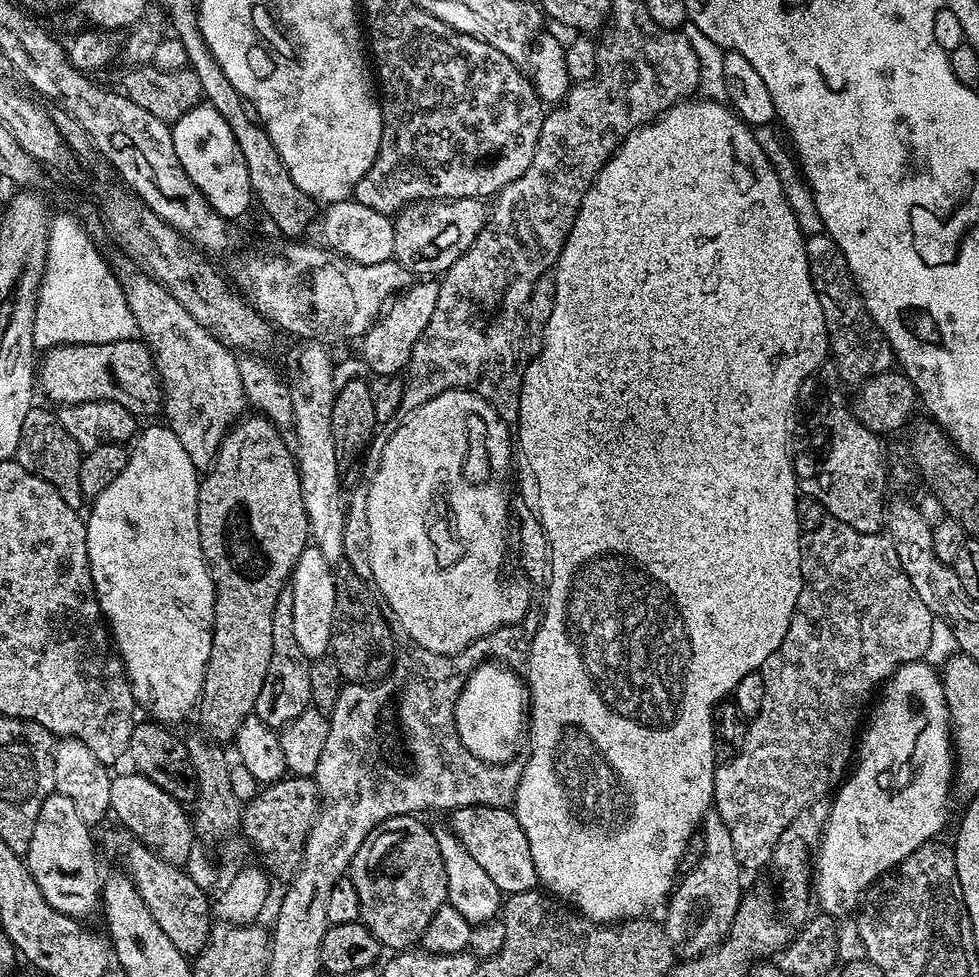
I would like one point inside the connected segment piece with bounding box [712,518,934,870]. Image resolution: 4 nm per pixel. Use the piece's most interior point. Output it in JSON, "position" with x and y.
{"position":[858,619]}

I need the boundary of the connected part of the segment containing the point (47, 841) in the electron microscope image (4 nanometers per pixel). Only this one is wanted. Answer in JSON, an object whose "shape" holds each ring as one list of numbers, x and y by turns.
{"shape":[[55,791,46,798,46,802,42,802,42,810,38,810,38,818,34,822,34,838,30,838,26,853,28,869,32,872,34,882,38,882,38,890,42,890,46,902,50,902,54,910,77,918,85,918,84,916,90,915,95,908,97,911,102,900,102,875,100,876,100,864,96,861,98,848,94,843,94,836,92,840,88,832,91,832,90,826,82,822,74,802,70,802,70,798,66,798,61,792]]}

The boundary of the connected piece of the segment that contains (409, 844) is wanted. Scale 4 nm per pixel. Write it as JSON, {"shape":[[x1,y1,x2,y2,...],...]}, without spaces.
{"shape":[[415,815,386,818,377,828,372,828,362,846,358,846,358,854,354,854,350,875,354,890,358,890,360,920,385,949,411,949,419,941,426,926,430,926,430,918,438,914,438,906,445,904,448,899,446,866,442,850,438,850,436,833]]}

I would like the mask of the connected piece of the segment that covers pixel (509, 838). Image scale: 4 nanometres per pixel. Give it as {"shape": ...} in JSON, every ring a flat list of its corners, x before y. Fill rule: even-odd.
{"shape":[[462,806,451,809,450,827,452,833,458,838,458,842,490,874,490,879,494,881,494,886,500,888,501,893,511,894,514,892,531,892,537,887,536,871,534,870,534,858,530,858,530,842,526,842,526,834,522,834,522,826,518,826,518,818,511,807,495,808,494,806]]}

